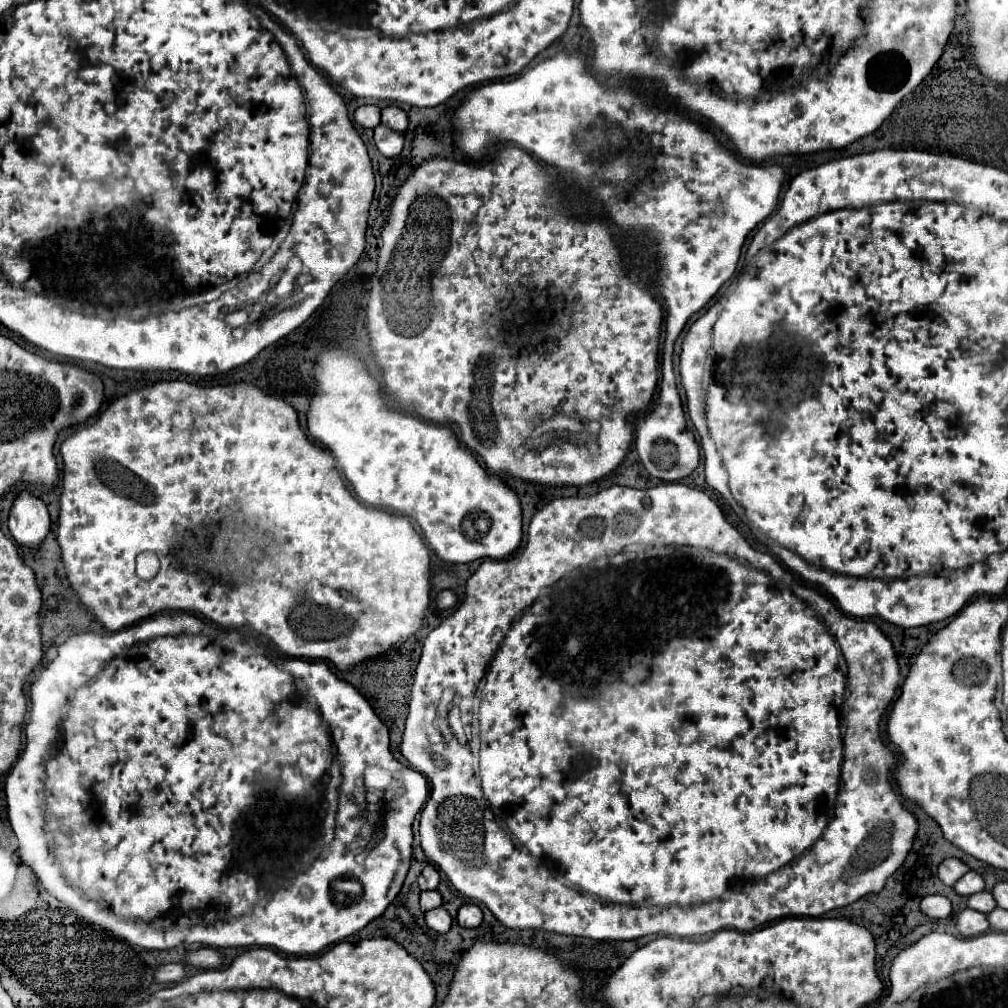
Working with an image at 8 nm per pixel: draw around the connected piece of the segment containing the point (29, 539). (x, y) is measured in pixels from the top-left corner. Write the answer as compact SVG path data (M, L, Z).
M21 493L9 513L9 531L13 539L27 549L39 549L51 527L45 503L29 493Z

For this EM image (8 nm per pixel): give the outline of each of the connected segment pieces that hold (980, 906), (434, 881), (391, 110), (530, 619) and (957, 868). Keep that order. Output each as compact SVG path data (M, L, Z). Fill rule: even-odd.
M981 891L981 893L973 893L967 901L967 905L975 911L981 911L981 913L991 913L997 905L995 905L995 899L991 893L987 891Z
M427 865L419 877L419 887L421 891L429 891L429 889L437 889L439 885L439 871L433 865Z
M387 105L381 111L381 125L389 127L389 129L393 129L397 133L405 133L407 125L409 125L409 117L407 117L407 113L401 107Z
M663 483L663 485L657 485L657 487L651 487L651 489L631 489L631 487L619 487L619 485L613 485L613 487L609 487L609 489L603 489L603 491L599 491L599 493L595 493L595 495L589 495L589 497L561 497L561 499L553 499L553 501L551 501L551 503L547 503L547 505L545 505L545 507L541 507L541 509L539 509L539 511L537 511L537 513L535 513L535 515L533 515L533 519L531 519L531 523L529 523L529 531L527 531L527 533L529 533L529 537L527 537L527 545L525 545L525 549L521 549L521 551L519 551L519 553L517 553L517 555L513 555L513 557L509 557L509 559L501 559L501 561L483 561L483 563L481 563L481 567L479 567L479 569L477 569L477 571L475 571L475 573L473 573L473 575L471 575L471 577L469 577L469 581L467 581L467 585L465 585L465 593L463 593L463 597L461 597L461 601L459 601L459 605L457 605L457 609L455 609L455 613L451 613L451 615L449 615L449 617L447 617L447 619L445 619L445 621L443 621L443 623L441 623L441 625L439 625L439 627L435 627L435 629L433 629L433 631L431 631L431 633L429 633L429 635L427 635L427 639L425 639L425 643L423 643L423 653L421 653L421 659L419 659L419 665L417 665L417 669L415 669L415 681L413 681L413 689L411 689L411 703L409 703L409 715L407 715L407 721L405 721L405 731L403 731L403 739L401 739L401 747L399 747L399 749L401 749L401 755L403 755L403 757L405 757L405 759L407 759L407 761L409 761L409 763L411 763L411 767L413 767L413 769L417 769L417 771L421 771L421 773L423 773L423 775L425 775L425 779L427 779L427 783L429 783L429 787L431 787L431 789L429 789L429 797L427 797L427 801L425 801L425 803L423 803L423 807L421 807L421 827L419 827L419 833L421 833L421 847L423 847L423 851L425 851L425 855L427 855L427 859L429 859L429 861L431 861L431 863L433 863L433 865L435 865L435 867L439 867L439 869L441 869L441 871L443 871L443 873L445 873L445 875L447 875L447 877L449 877L449 881L451 881L451 885L453 885L453 887L455 887L455 889L457 889L457 891L459 891L459 893L461 893L461 895L465 895L465 897L469 897L469 899L473 899L473 901L477 901L477 903L483 903L483 905L485 905L485 907L487 907L487 909L489 909L489 911L491 911L491 913L493 913L493 915L495 915L495 917L497 917L497 921L501 921L501 923L503 923L503 925L505 925L505 927L509 927L509 929L543 929L543 931L551 931L551 933L559 933L559 935L575 935L575 937L589 937L589 939L595 939L595 941L629 941L629 939L637 939L637 937L643 937L643 935L659 935L659 933L661 933L661 935L671 935L671 937L699 937L699 935L707 935L707 933L717 933L717 931L721 931L721 929L735 929L735 931L743 931L743 933L747 933L747 931L753 931L753 929L757 929L757 927L761 927L761 925L767 925L767 923L771 923L771 921L775 921L775 919L783 919L783 917L821 917L821 915L823 915L823 913L827 913L827 911L831 911L831 909L839 909L839 907L847 907L847 905L851 905L851 903L855 903L855 901L857 901L857 899L861 899L861 897L863 897L863 895L867 895L867 893L879 893L879 891L881 891L881 889L883 889L883 887L885 887L885 881L887 881L887 879L889 879L889 875L893 875L893 873L895 873L895 871L897 871L897 869L899 869L899 867L901 867L901 865L903 865L903 861L905 861L905 857L907 857L907 853L909 853L909 851L911 851L911 845L913 845L913 837L915 837L915 833L917 833L917 819L915 819L915 815L913 815L913 813L911 813L911 811L909 811L909 809L907 809L907 807L903 807L903 803L901 803L901 799L899 799L899 795L897 795L897 793L895 793L895 789L893 789L893 787L891 787L891 781L889 781L889 775L891 775L891 769L893 769L893 767L895 767L895 755L893 755L893 751L891 751L891 749L889 749L889 747L887 747L887 745L885 745L885 743L883 743L883 739L881 739L881 735L879 735L879 733L881 733L881 719L883 719L883 713L885 713L885 711L887 711L887 707L889 707L889 703L891 703L891 701L893 701L893 697L895 697L895 693L897 693L897 687L899 687L899 681L901 681L901 675L899 675L899 663L897 663L897 655L895 655L895 649L893 649L893 645L891 645L891 641L889 641L889 639L887 639L887 637L885 637L885 635L883 635L883 633L881 633L881 629L879 629L879 627L877 627L877 625L875 625L875 623L873 623L873 621L869 621L869 619L859 619L859 621L857 621L857 619L853 619L853 617L849 617L849 615L843 615L843 613L841 613L841 611L839 611L839 609L837 609L837 607L835 607L835 603L833 603L833 601L831 601L831 599L829 599L829 597L827 597L827 595L825 595L825 593L821 593L821 591L819 591L819 589L817 589L817 587L811 587L811 585L807 585L807 583L803 583L803 581L801 581L801 579L797 579L797 577L793 577L793 575L789 575L789 573L787 573L787 579L785 579L785 581L783 581L783 583L785 583L785 585L787 585L787 587L789 587L789 589L787 589L787 587L777 587L777 583L775 583L775 581L773 581L773 579L771 579L771 577L775 577L775 579L783 579L783 577L785 577L785 569L783 569L783 567L781 567L781 565L779 565L779 563L777 563L777 561L775 561L775 559L773 559L773 557L771 557L771 555L769 555L769 553L761 553L761 551L755 551L755 549L753 549L753 547L751 547L751 545L750 545L750 544L749 544L749 543L748 543L748 542L747 542L747 541L746 541L746 539L743 539L743 537L741 537L741 533L739 533L739 531L738 531L738 530L737 530L737 529L736 529L736 528L735 528L735 527L734 527L734 526L733 526L733 525L729 525L729 523L727 523L727 521L725 521L725 517L723 517L723 513L721 513L721 509L719 509L719 507L717 507L717 505L715 505L715 501L713 501L713 499L711 499L711 497L709 497L709 495L705 495L705 493L703 493L703 491L697 491L697 489L691 489L691 487L687 487L687 485L683 485L683 483ZM729 555L735 555L735 557L739 557L739 559L743 559L743 561L745 561L745 563L749 563L749 565L753 565L753 567L755 567L755 569L753 569L753 567L749 567L749 565L745 565L745 563L739 563L739 561L737 561L737 559L735 559L735 557L729 557ZM545 587L553 587L553 589L551 589L551 591L547 591L547 593L545 593L545 595L543 595L543 597L539 597L539 593L541 593L541 589L545 589ZM483 675L485 675L485 687L483 687L483 699L481 699L481 707L479 707L479 739L481 739L481 787L483 787L483 793L485 793L485 797L487 797L487 801L489 801L489 803L487 803L487 801L485 801L485 797L483 797L483 793L481 793L481 787L479 787L479 779L477 779L477 773L475 773L475 767L473 767L473 757L471 757L471 753L469 753L469 747L467 747L467 741L469 741L469 737L471 737L471 722L473 722L473 721L474 721L474 720L475 720L475 718L476 718L476 717L475 717L475 713L474 713L474 711L473 711L473 705L472 705L472 703L473 703L473 700L474 700L474 699L475 699L475 689L477 689L477 683L479 683L479 681L481 681L481 679L483 679ZM597 685L605 685L605 693L601 693L601 697L597 697ZM451 717L459 717L459 721L461 721L461 725L453 725L453 721L451 721ZM493 813L495 813L495 815L499 815L499 819L503 819L503 823L505 823L505 825L507 825L507 829L509 829L509 831L511 831L511 833L513 833L513 835L515 835L515 837L517 837L517 839L519 839L519 843L521 843L521 845L525 845L525 847L527 847L527 849L529 849L529 851L523 851L523 853L521 853L521 851L517 851L517 849L515 849L515 845L513 845L513 843L511 843L511 837L509 837L509 833L507 833L507 831L503 831L503 829L501 829L501 827L499 827L499 825L497 825L497 823L495 823L495 817L493 817ZM531 855L533 855L533 857L537 857L537 859L541 859L541 861L553 861L553 863L555 863L555 867L557 867L557 871L559 871L559 875L561 875L561 877L565 877L565 879L567 879L567 883L568 883L568 885L563 885L563 883L559 883L559 881L557 881L557 879L555 879L555 877L553 877L553 875L551 875L551 873L549 873L549 871L547 871L547 869L545 869L545 867L539 867L539 865L535 865L535 861L533 861L533 857L531 857ZM797 855L801 855L801 859L799 859L799 861L793 861L793 859L795 859L795 857L797 857ZM629 905L689 905L689 907L629 907Z
M949 857L949 859L945 859L945 861L939 865L939 879L941 879L945 885L953 887L955 881L961 879L967 871L969 871L969 867L967 867L963 861L959 861L959 859L955 859L955 857Z

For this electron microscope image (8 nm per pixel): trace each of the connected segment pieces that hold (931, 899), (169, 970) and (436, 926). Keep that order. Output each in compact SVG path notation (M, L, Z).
M925 895L919 907L931 919L945 919L951 915L951 901L943 895Z
M181 963L161 965L155 971L155 981L159 981L159 983L175 983L179 979L183 979L183 965Z
M437 907L425 913L425 923L437 933L447 933L451 929L451 915L443 907Z

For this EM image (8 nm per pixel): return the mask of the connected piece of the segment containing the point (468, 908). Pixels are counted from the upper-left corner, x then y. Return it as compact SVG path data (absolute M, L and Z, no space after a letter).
M467 903L467 905L463 905L463 907L459 909L457 921L459 921L459 925L461 925L461 927L475 929L475 927L479 927L479 925L481 925L481 921L483 921L483 913L481 913L481 909L479 909L477 905Z

